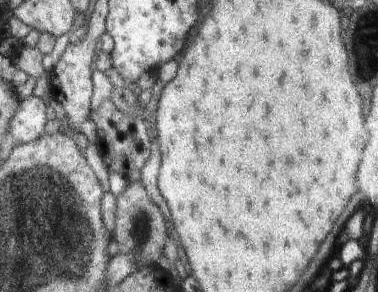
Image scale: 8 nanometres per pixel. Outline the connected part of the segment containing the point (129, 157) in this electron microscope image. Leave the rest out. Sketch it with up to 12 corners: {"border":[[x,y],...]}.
{"border":[[94,68],[89,119],[108,171],[126,178],[150,156],[148,125],[122,114]]}

